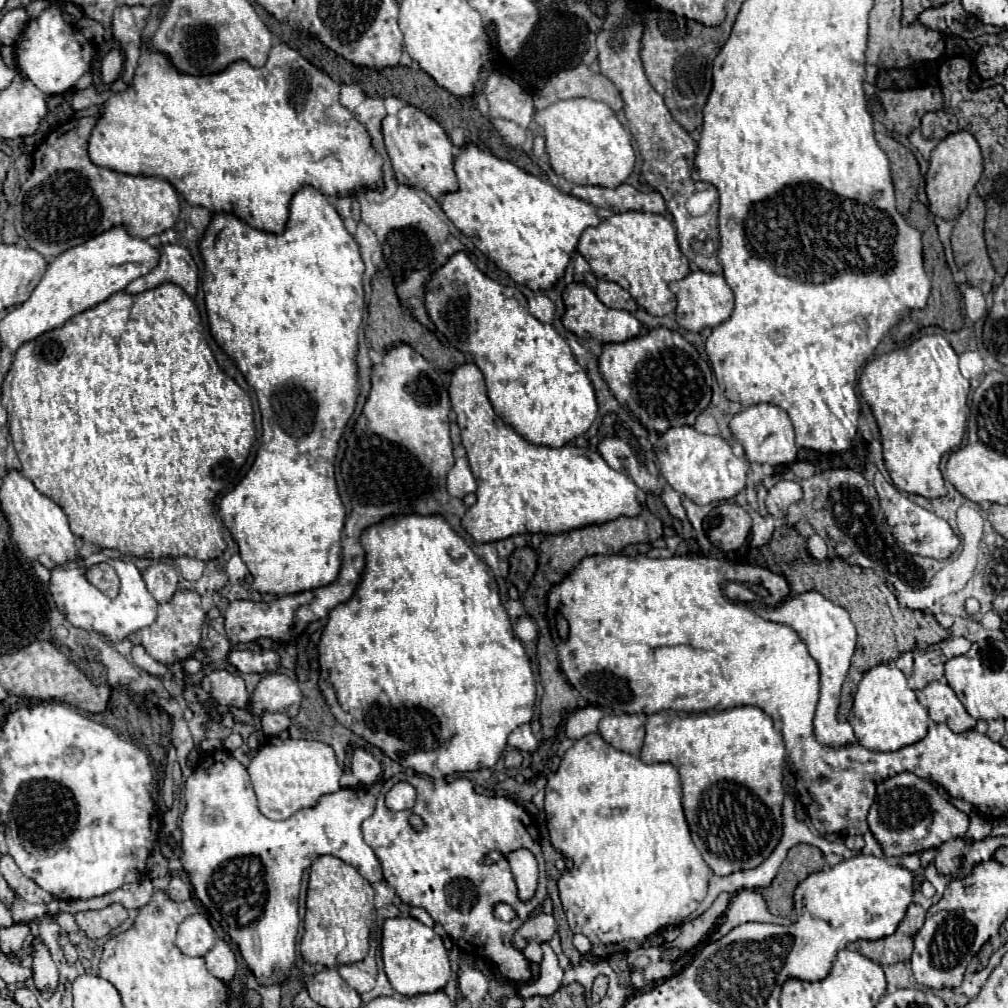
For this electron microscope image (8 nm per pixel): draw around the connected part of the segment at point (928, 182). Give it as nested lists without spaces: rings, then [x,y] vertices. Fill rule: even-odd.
[[[967,131],[953,133],[939,141],[939,145],[931,151],[929,171],[925,175],[925,191],[929,199],[929,211],[945,221],[955,221],[963,209],[967,207],[967,199],[979,181],[983,171],[983,157],[975,137]]]

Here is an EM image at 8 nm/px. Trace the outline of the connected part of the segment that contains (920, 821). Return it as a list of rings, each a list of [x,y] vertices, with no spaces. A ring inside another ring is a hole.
[[[897,773],[877,785],[877,799],[869,809],[867,823],[885,857],[903,857],[939,847],[953,837],[963,837],[969,827],[969,815],[949,803],[931,781],[913,773]]]

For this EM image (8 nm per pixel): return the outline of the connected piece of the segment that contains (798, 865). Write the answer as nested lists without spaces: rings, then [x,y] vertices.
[[[795,845],[787,853],[779,875],[771,887],[761,889],[759,893],[767,899],[767,907],[773,915],[789,915],[793,911],[793,891],[795,887],[811,873],[823,869],[823,853],[813,845]]]

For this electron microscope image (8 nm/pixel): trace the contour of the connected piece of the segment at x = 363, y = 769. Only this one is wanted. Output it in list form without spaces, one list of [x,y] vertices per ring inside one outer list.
[[[355,749],[351,759],[351,773],[357,777],[357,781],[371,785],[381,775],[381,763],[365,749]]]

